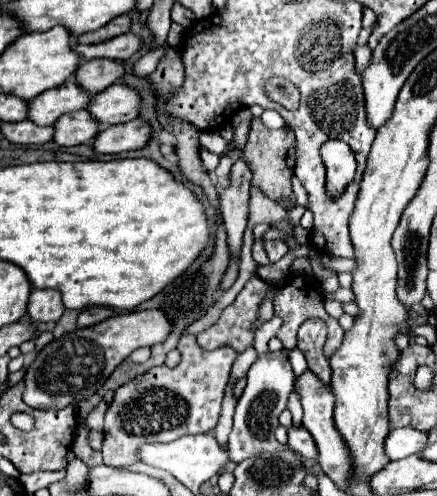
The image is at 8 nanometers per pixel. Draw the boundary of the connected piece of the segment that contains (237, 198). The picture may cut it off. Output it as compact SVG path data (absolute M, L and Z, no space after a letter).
M237 160L229 172L229 186L219 192L219 212L227 230L227 242L233 256L239 256L243 230L249 214L251 170L245 160Z

